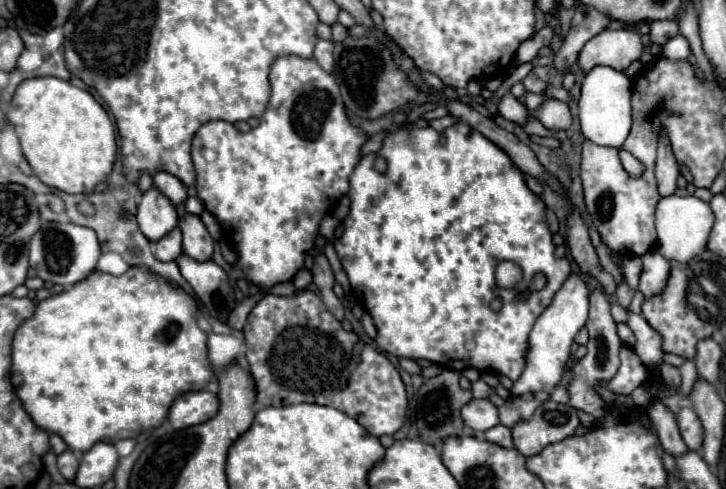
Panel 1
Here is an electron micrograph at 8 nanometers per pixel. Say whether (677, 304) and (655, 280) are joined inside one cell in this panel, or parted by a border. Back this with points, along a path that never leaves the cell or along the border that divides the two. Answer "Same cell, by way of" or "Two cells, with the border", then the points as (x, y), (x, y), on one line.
Two cells, with the border (643, 299), (658, 296), (658, 293), (662, 293), (662, 289), (666, 288), (666, 281), (668, 281), (669, 279), (672, 264)

